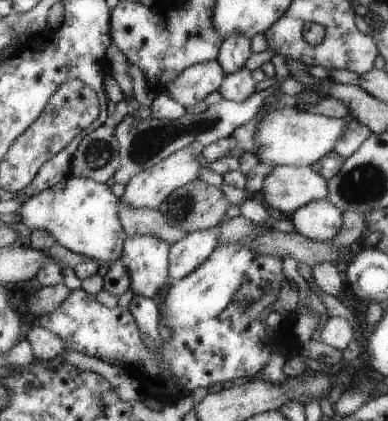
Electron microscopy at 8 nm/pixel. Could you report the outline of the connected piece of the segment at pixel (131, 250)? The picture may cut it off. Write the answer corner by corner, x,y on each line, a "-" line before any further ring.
149,234
126,238
120,260
128,269
133,296
154,300
172,282
168,272
170,247
169,242

